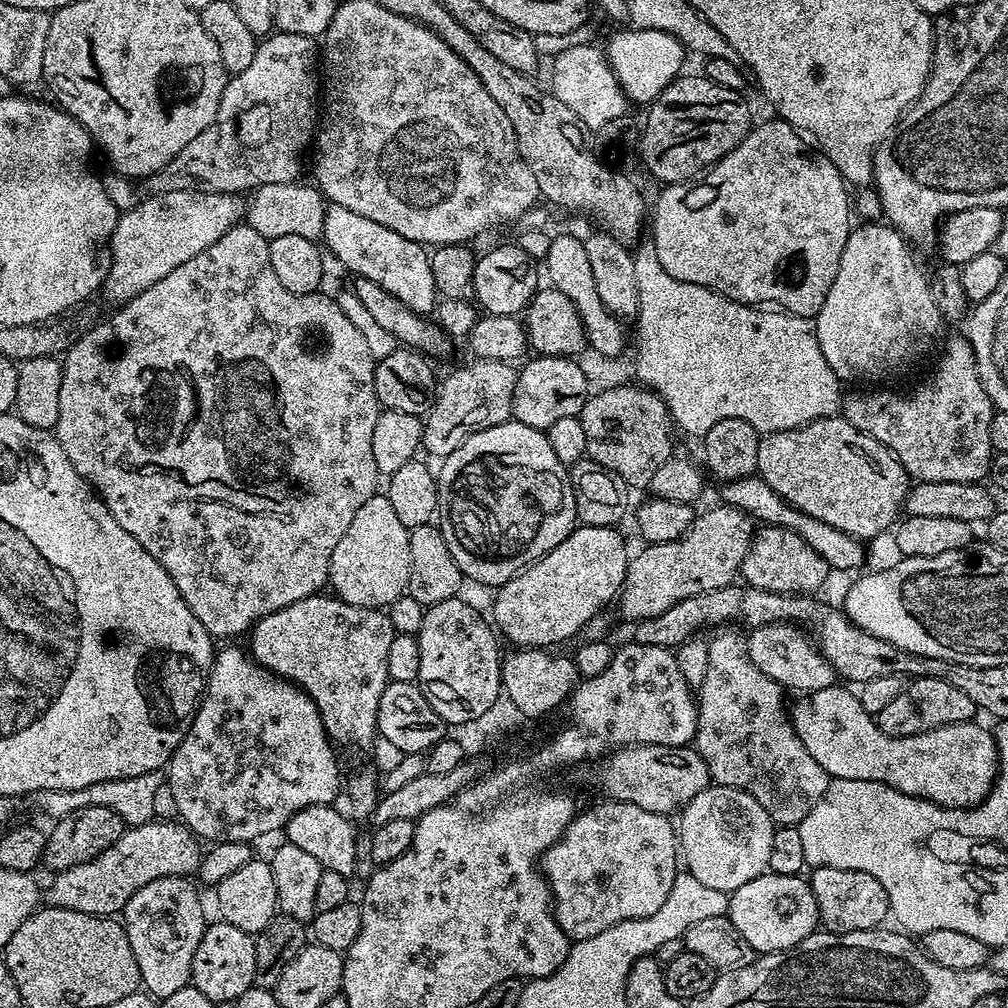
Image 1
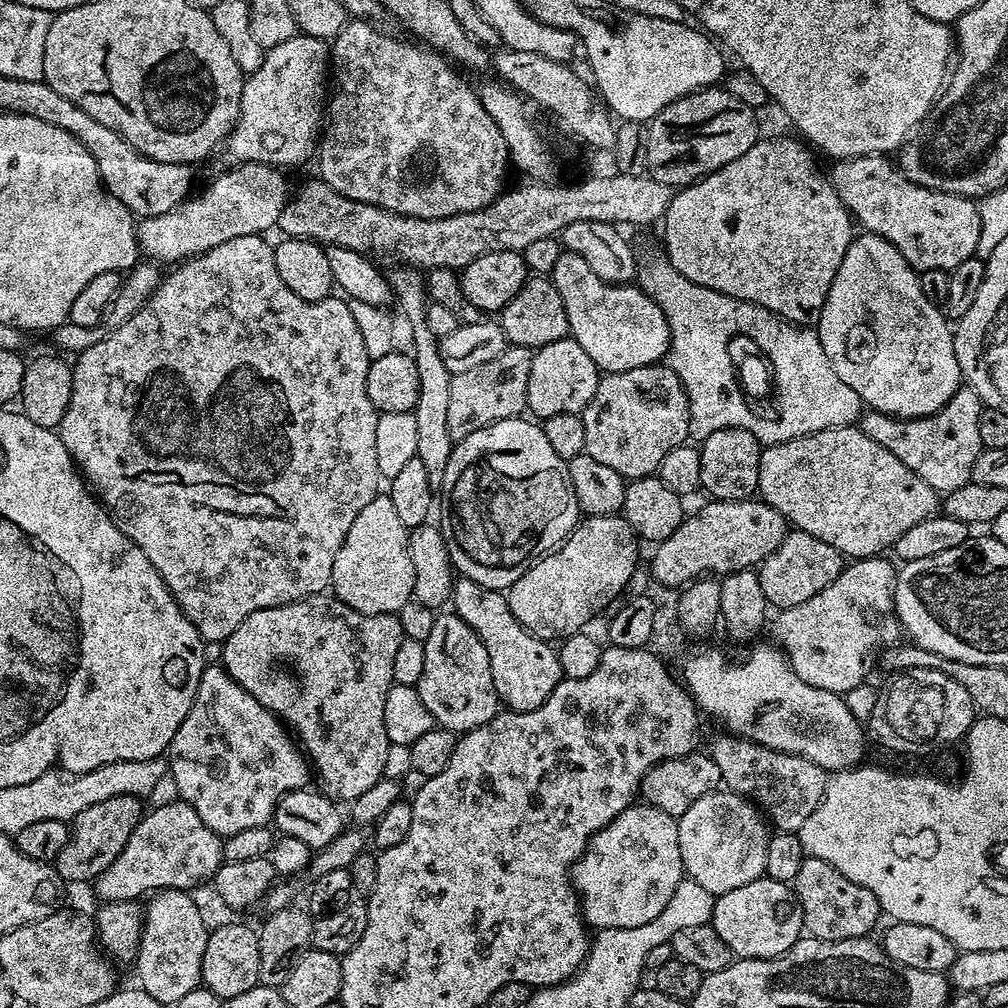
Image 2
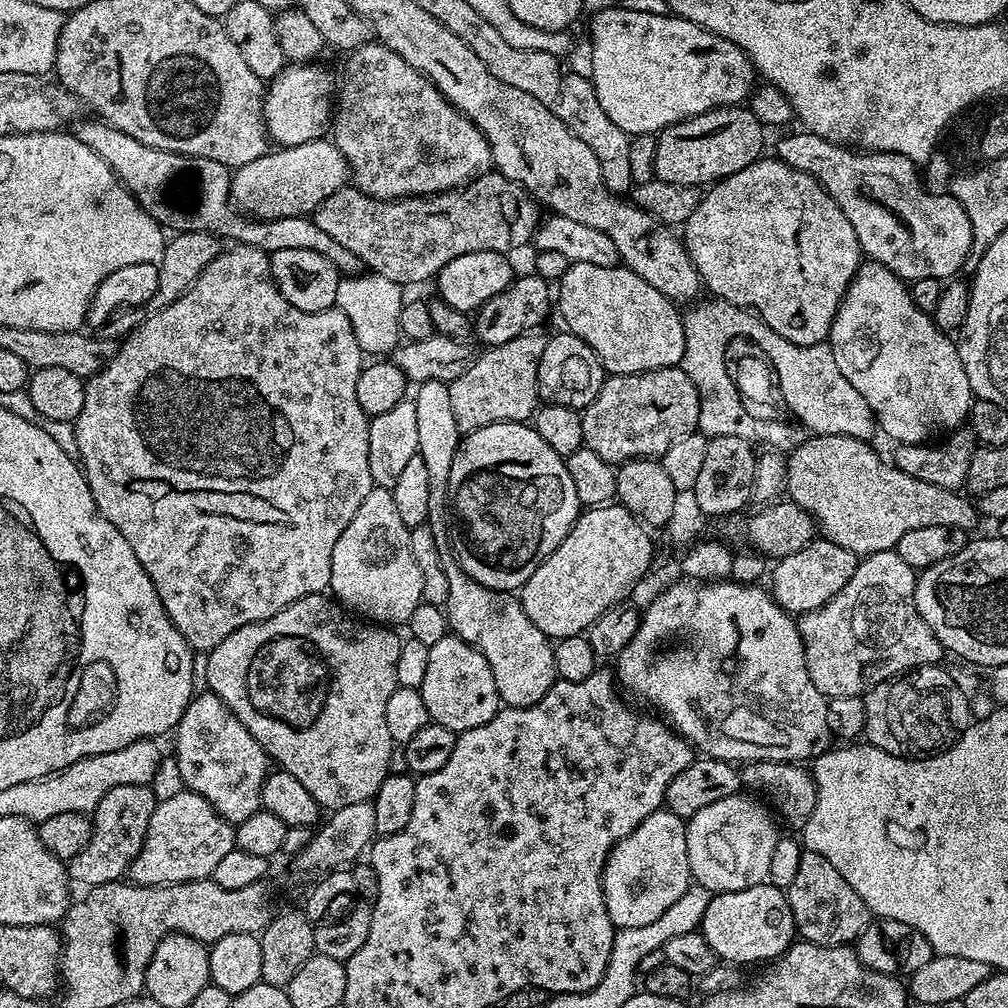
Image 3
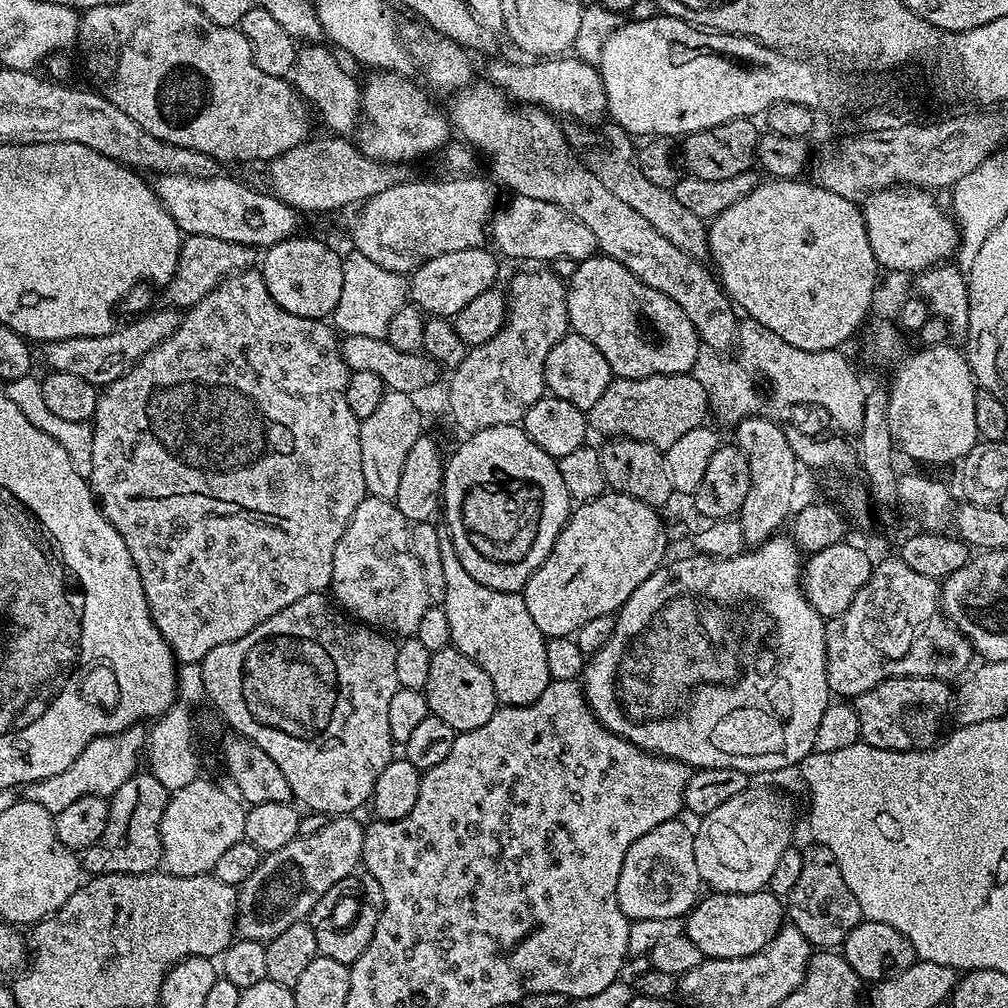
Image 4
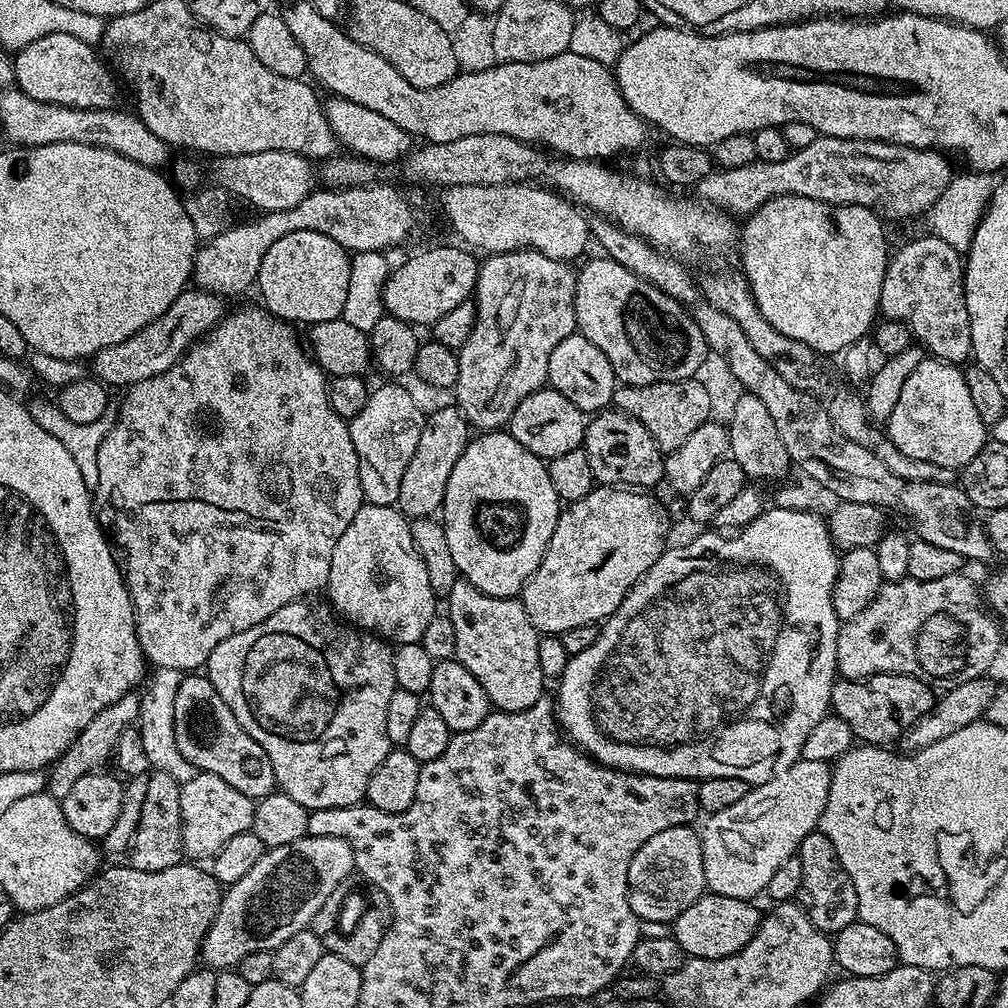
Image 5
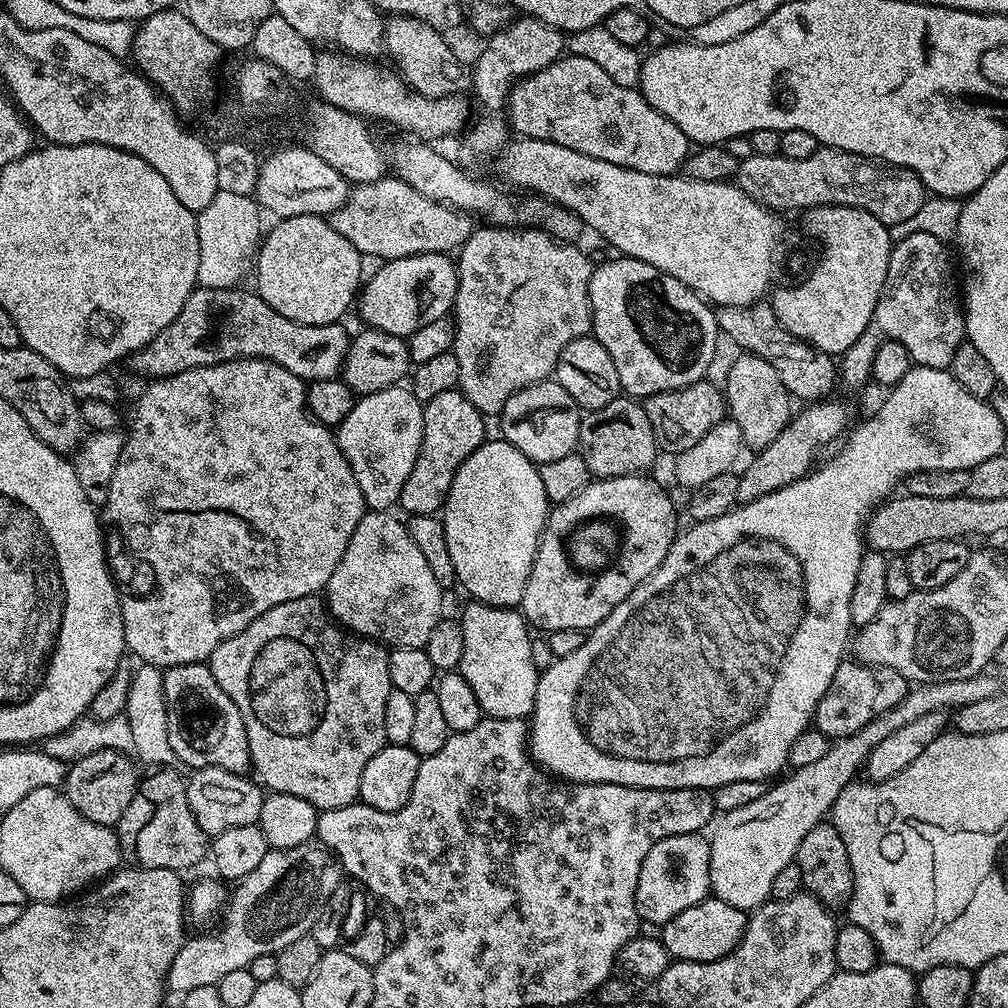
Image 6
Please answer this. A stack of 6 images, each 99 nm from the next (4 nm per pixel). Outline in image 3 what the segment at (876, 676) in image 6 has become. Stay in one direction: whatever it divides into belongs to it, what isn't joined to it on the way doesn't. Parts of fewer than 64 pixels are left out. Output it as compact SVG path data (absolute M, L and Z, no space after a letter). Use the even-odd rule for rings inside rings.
M923 664L921 668L914 668L911 672L894 676L890 680L883 680L863 695L865 704L865 726L863 735L867 743L876 748L886 750L895 756L909 758L923 758L937 752L945 752L974 722L969 693L960 689L960 684L944 669L944 666Z

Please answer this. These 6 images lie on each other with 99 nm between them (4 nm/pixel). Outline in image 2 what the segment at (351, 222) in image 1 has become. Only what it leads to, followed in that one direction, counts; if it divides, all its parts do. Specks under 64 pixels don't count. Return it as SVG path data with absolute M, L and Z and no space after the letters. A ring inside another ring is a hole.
M396 266L393 269L393 272L387 273L388 282L392 286L395 303L400 303L400 308L408 319L408 328L412 331L410 355L418 366L418 402L412 409L414 423L418 429L416 457L420 459L422 466L426 466L426 474L430 474L430 486L439 490L446 478L446 462L450 462L454 447L450 426L446 426L450 411L450 382L453 376L450 370L446 370L446 362L442 362L439 339L430 334L430 326L426 326L426 310L430 301L425 277L415 268Z

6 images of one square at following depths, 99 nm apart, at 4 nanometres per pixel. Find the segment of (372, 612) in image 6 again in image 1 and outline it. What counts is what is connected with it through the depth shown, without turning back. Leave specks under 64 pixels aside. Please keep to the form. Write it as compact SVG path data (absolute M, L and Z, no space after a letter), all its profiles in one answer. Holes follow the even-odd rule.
M387 495L371 496L350 522L346 534L342 534L334 554L330 554L328 584L339 599L363 608L387 609L389 604L405 595L410 578L409 528L402 526L394 506Z

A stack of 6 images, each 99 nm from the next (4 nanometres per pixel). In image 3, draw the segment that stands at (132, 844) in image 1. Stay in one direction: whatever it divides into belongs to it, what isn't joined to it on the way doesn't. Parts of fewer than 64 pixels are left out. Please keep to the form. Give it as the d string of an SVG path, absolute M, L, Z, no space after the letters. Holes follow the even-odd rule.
M187 790L174 794L174 798L159 801L150 814L150 830L146 830L146 842L128 867L131 883L142 886L159 884L185 884L206 880L214 874L219 860L236 847L234 825L198 794Z

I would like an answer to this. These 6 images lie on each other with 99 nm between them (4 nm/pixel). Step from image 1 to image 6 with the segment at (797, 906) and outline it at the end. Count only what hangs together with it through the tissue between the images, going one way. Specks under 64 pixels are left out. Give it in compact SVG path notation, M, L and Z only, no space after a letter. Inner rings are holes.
M709 898L667 920L662 925L662 939L673 961L714 962L739 946L747 925L748 916L745 909L730 906L730 902Z

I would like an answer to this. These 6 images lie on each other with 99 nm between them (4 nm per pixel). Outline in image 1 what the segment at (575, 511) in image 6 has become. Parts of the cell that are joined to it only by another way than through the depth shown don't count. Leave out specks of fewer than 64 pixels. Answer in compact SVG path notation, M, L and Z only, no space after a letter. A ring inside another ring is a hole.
M577 526L541 560L499 585L491 616L499 635L517 649L548 650L551 644L571 641L590 618L617 599L624 586L630 551L616 531L615 527Z

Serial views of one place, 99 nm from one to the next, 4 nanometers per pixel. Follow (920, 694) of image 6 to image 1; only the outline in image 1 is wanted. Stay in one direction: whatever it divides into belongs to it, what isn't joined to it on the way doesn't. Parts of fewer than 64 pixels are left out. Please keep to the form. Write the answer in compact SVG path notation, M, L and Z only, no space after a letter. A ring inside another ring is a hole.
M721 784L709 786L682 809L678 819L678 852L683 867L698 882L730 894L768 871L774 825L750 794Z

